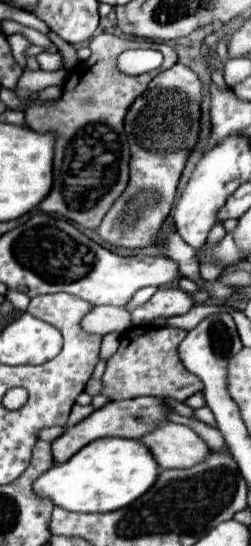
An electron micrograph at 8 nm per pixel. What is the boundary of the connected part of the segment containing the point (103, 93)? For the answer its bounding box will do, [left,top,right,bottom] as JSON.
[26,32,178,230]

